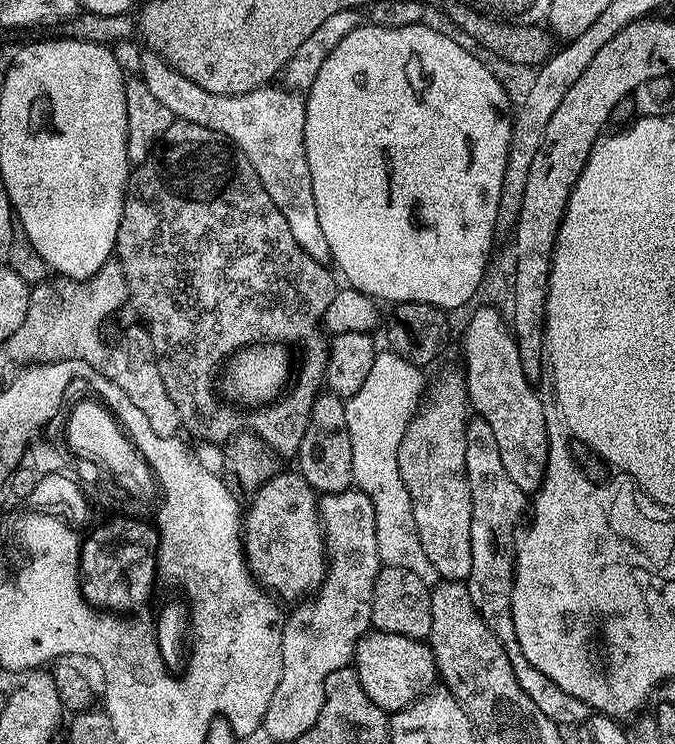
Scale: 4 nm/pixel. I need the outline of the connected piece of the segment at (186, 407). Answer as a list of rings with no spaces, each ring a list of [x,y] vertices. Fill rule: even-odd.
[[[173,119],[173,121],[172,121],[172,125],[171,125],[171,126],[170,126],[170,130],[166,130],[166,134],[162,134],[162,138],[161,138],[161,139],[160,139],[160,141],[158,141],[158,143],[156,143],[156,145],[155,145],[155,146],[154,146],[154,147],[153,147],[153,148],[152,148],[152,153],[150,153],[150,154],[149,154],[149,156],[148,156],[148,157],[147,157],[147,158],[146,158],[146,162],[142,162],[142,163],[141,163],[141,164],[138,164],[138,165],[135,165],[135,167],[133,167],[133,168],[132,168],[132,169],[131,169],[131,172],[130,172],[130,175],[129,175],[129,178],[128,178],[128,189],[126,189],[126,190],[125,190],[125,192],[124,192],[124,209],[123,209],[123,210],[122,210],[122,222],[121,222],[121,223],[120,223],[120,225],[119,225],[119,226],[118,226],[118,238],[117,238],[117,239],[116,239],[116,250],[115,250],[115,253],[114,253],[114,256],[115,256],[115,259],[116,259],[116,260],[117,260],[117,261],[118,261],[118,263],[119,263],[119,266],[120,266],[120,269],[121,269],[121,270],[122,270],[122,274],[123,274],[123,275],[124,275],[124,277],[125,277],[125,278],[126,278],[126,282],[127,282],[127,283],[128,283],[128,304],[129,304],[129,305],[130,305],[130,308],[133,308],[133,310],[134,310],[134,311],[136,311],[136,312],[137,312],[137,314],[138,314],[138,315],[140,315],[140,316],[137,316],[137,317],[138,317],[138,320],[139,320],[139,323],[141,323],[141,324],[143,324],[143,325],[144,325],[144,329],[145,329],[145,330],[146,330],[146,331],[148,331],[148,333],[149,333],[149,334],[150,334],[150,342],[151,342],[151,343],[152,343],[152,345],[153,345],[153,346],[154,346],[154,354],[155,354],[155,355],[156,355],[156,361],[157,361],[157,362],[158,362],[158,370],[159,370],[159,371],[160,371],[160,373],[161,373],[161,374],[162,374],[162,386],[166,386],[166,394],[170,394],[170,402],[174,402],[174,410],[178,410],[178,418],[179,418],[179,419],[180,419],[180,423],[181,423],[181,425],[182,425],[182,428],[183,428],[183,431],[184,431],[184,432],[185,432],[185,433],[186,433],[186,432],[187,432],[187,431],[188,431],[188,432],[189,432],[189,434],[190,434],[190,435],[192,435],[192,436],[197,436],[197,437],[196,437],[196,438],[195,438],[195,439],[196,439],[196,440],[197,440],[197,441],[200,441],[200,442],[203,442],[203,443],[205,443],[205,444],[219,444],[219,445],[221,445],[221,446],[223,446],[223,445],[225,445],[225,444],[227,444],[227,443],[228,443],[228,441],[229,441],[229,440],[231,440],[231,439],[232,439],[232,437],[234,437],[234,436],[238,436],[238,435],[240,435],[240,433],[241,433],[241,432],[243,432],[243,431],[245,431],[245,429],[247,429],[247,428],[249,428],[249,429],[251,429],[251,431],[253,431],[253,432],[255,432],[255,433],[256,433],[256,435],[258,435],[258,436],[261,436],[261,438],[263,438],[263,440],[265,440],[265,441],[266,441],[266,443],[267,443],[267,444],[268,444],[268,445],[270,445],[270,447],[271,447],[271,448],[273,448],[273,449],[274,449],[274,451],[275,451],[275,452],[276,452],[276,455],[277,455],[277,457],[280,457],[280,458],[285,458],[285,457],[284,457],[284,456],[292,456],[292,457],[295,457],[295,456],[296,456],[296,455],[297,455],[297,453],[299,453],[299,451],[300,451],[300,447],[301,447],[301,446],[302,446],[302,437],[304,437],[304,435],[305,435],[305,434],[306,434],[306,426],[310,426],[310,414],[311,414],[311,413],[312,413],[312,411],[313,411],[313,410],[314,410],[314,402],[315,402],[315,401],[316,401],[316,399],[317,399],[317,397],[319,397],[319,396],[320,396],[320,393],[321,393],[321,391],[322,391],[322,389],[323,389],[323,388],[324,388],[324,387],[325,387],[325,384],[326,384],[326,377],[327,377],[327,375],[328,375],[328,346],[329,346],[329,341],[328,341],[328,340],[327,340],[327,339],[326,339],[326,336],[325,336],[325,333],[324,333],[324,332],[323,332],[323,331],[322,331],[322,328],[321,328],[321,325],[320,325],[320,324],[319,324],[319,323],[318,323],[318,322],[320,322],[320,321],[323,321],[323,318],[324,318],[324,315],[325,315],[325,314],[326,314],[326,310],[327,310],[327,309],[328,309],[328,307],[329,307],[329,306],[330,306],[330,302],[334,302],[334,294],[335,294],[335,293],[336,293],[336,292],[337,292],[337,290],[338,290],[338,283],[337,283],[337,284],[336,284],[336,280],[337,280],[337,277],[336,277],[336,276],[335,276],[335,275],[334,275],[334,272],[333,272],[333,269],[332,269],[332,268],[331,268],[331,267],[328,267],[328,266],[327,266],[327,265],[326,265],[326,264],[325,264],[325,263],[322,263],[322,262],[321,262],[321,261],[318,261],[318,260],[315,260],[315,259],[314,259],[314,258],[310,258],[310,254],[306,254],[306,253],[305,253],[305,252],[304,252],[304,251],[303,251],[303,250],[302,250],[302,246],[298,246],[298,242],[294,242],[294,234],[290,234],[290,226],[286,226],[286,218],[282,218],[282,210],[278,210],[278,206],[274,206],[274,198],[270,198],[270,194],[266,194],[266,186],[262,186],[262,182],[261,182],[261,181],[260,181],[260,179],[259,179],[259,178],[258,178],[258,174],[254,174],[254,166],[250,166],[250,162],[249,162],[249,161],[248,161],[248,160],[247,160],[247,159],[246,159],[246,158],[245,158],[245,157],[244,157],[244,156],[243,156],[243,155],[242,155],[242,154],[241,154],[241,152],[240,152],[240,151],[238,151],[238,149],[236,149],[236,146],[235,146],[235,144],[233,144],[233,143],[232,143],[232,141],[231,141],[231,140],[227,140],[227,139],[226,139],[226,137],[225,137],[225,136],[223,136],[223,135],[222,135],[222,134],[218,134],[218,133],[217,133],[217,132],[215,132],[215,131],[214,131],[214,130],[206,130],[206,126],[194,126],[194,122],[186,122],[186,121],[185,121],[185,120],[178,120],[178,119]],[[288,340],[301,340],[301,342],[302,342],[302,343],[304,343],[304,361],[302,361],[302,362],[301,362],[301,364],[300,364],[300,373],[298,373],[298,374],[297,374],[297,376],[296,376],[296,373],[295,373],[295,376],[294,376],[294,383],[293,383],[293,384],[292,384],[292,385],[291,385],[291,387],[289,387],[289,388],[288,388],[288,389],[287,389],[287,391],[285,391],[285,392],[284,392],[284,393],[283,393],[283,395],[281,395],[281,396],[280,396],[280,397],[279,397],[279,398],[277,398],[277,399],[275,399],[275,400],[273,400],[273,401],[272,401],[272,402],[271,402],[271,403],[270,403],[270,404],[268,404],[268,405],[267,405],[267,406],[260,406],[260,407],[257,407],[257,408],[256,408],[256,409],[255,409],[255,410],[252,410],[252,411],[249,411],[249,412],[252,412],[252,413],[250,413],[250,414],[249,414],[249,416],[248,416],[248,420],[247,420],[247,418],[246,418],[246,417],[244,417],[244,416],[243,416],[243,414],[242,414],[242,413],[240,413],[240,412],[243,412],[243,411],[241,411],[241,409],[240,409],[240,408],[239,408],[239,407],[236,407],[236,406],[233,406],[233,405],[232,405],[232,404],[231,404],[231,403],[228,403],[228,402],[224,402],[224,405],[220,405],[220,400],[219,400],[219,398],[218,398],[218,397],[216,397],[216,388],[215,388],[215,386],[214,386],[214,385],[212,385],[212,383],[214,383],[214,382],[215,382],[215,380],[216,380],[216,383],[217,383],[217,380],[218,380],[218,373],[219,373],[219,372],[220,372],[220,371],[221,371],[221,368],[222,368],[222,365],[223,365],[223,364],[224,364],[224,363],[225,363],[225,361],[227,361],[227,360],[228,360],[228,359],[229,359],[229,358],[231,358],[231,357],[233,357],[233,356],[235,356],[235,355],[236,355],[236,353],[237,353],[237,352],[239,352],[239,351],[240,351],[240,349],[242,349],[242,348],[246,348],[246,347],[248,347],[248,345],[250,345],[250,344],[263,344],[263,343],[265,343],[265,342],[289,342],[289,341],[288,341]]]

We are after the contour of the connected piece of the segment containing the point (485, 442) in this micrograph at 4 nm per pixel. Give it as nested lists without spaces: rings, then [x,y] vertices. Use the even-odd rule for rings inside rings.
[[[479,418],[468,421],[466,474],[472,499],[472,521],[470,522],[472,572],[466,581],[470,598],[474,598],[474,606],[478,614],[482,614],[486,626],[490,626],[498,642],[502,642],[510,658],[510,666],[514,666],[518,686],[526,690],[534,706],[538,706],[538,710],[542,710],[542,714],[546,714],[546,718],[550,718],[558,726],[565,726],[564,724],[579,726],[590,715],[588,704],[574,698],[574,694],[566,694],[566,690],[550,682],[550,678],[546,678],[542,670],[534,670],[534,666],[526,662],[526,654],[522,654],[522,646],[518,646],[518,634],[514,634],[514,618],[512,617],[514,541],[529,511],[530,500],[526,493],[518,490],[518,486],[514,486],[514,482],[510,482],[506,474],[506,466],[502,466],[502,454],[498,454],[498,441],[494,439],[494,430],[490,430],[489,424]],[[516,527],[518,527],[517,532]]]

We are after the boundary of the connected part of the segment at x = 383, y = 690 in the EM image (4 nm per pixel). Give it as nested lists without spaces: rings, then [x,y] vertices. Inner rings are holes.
[[[367,632],[356,642],[354,667],[366,698],[389,714],[409,708],[415,700],[437,687],[436,655],[431,647],[424,640],[406,638],[402,634]]]

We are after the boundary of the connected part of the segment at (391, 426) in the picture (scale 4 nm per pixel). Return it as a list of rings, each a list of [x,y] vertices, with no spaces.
[[[391,350],[377,351],[374,366],[358,394],[347,397],[344,413],[346,430],[350,430],[350,446],[354,450],[355,487],[370,498],[374,506],[374,526],[378,530],[378,554],[385,568],[410,570],[418,574],[422,582],[429,586],[441,583],[434,562],[426,558],[422,542],[418,538],[418,526],[414,526],[414,510],[406,482],[400,473],[398,450],[402,438],[416,416],[426,396],[425,373],[415,368],[406,358],[398,358]]]

